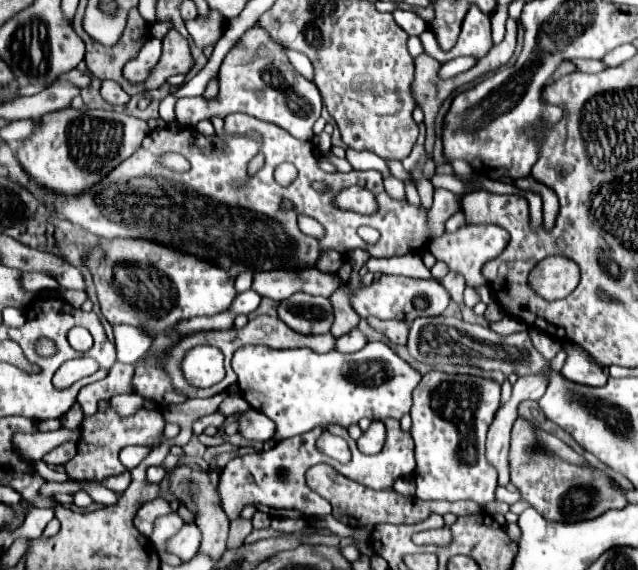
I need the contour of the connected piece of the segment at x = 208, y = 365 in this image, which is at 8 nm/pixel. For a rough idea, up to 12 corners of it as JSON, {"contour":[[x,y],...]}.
{"contour":[[199,345],[181,363],[193,387],[211,387],[225,377],[223,355]]}

